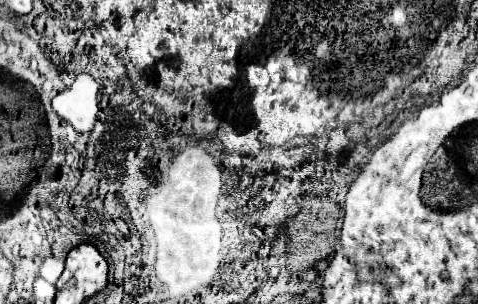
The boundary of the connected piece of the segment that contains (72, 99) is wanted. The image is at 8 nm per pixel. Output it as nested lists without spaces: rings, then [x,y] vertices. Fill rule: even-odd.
[[[78,74],[74,84],[52,100],[52,108],[58,112],[62,120],[72,124],[76,132],[90,132],[94,128],[98,114],[98,82],[90,74]]]

